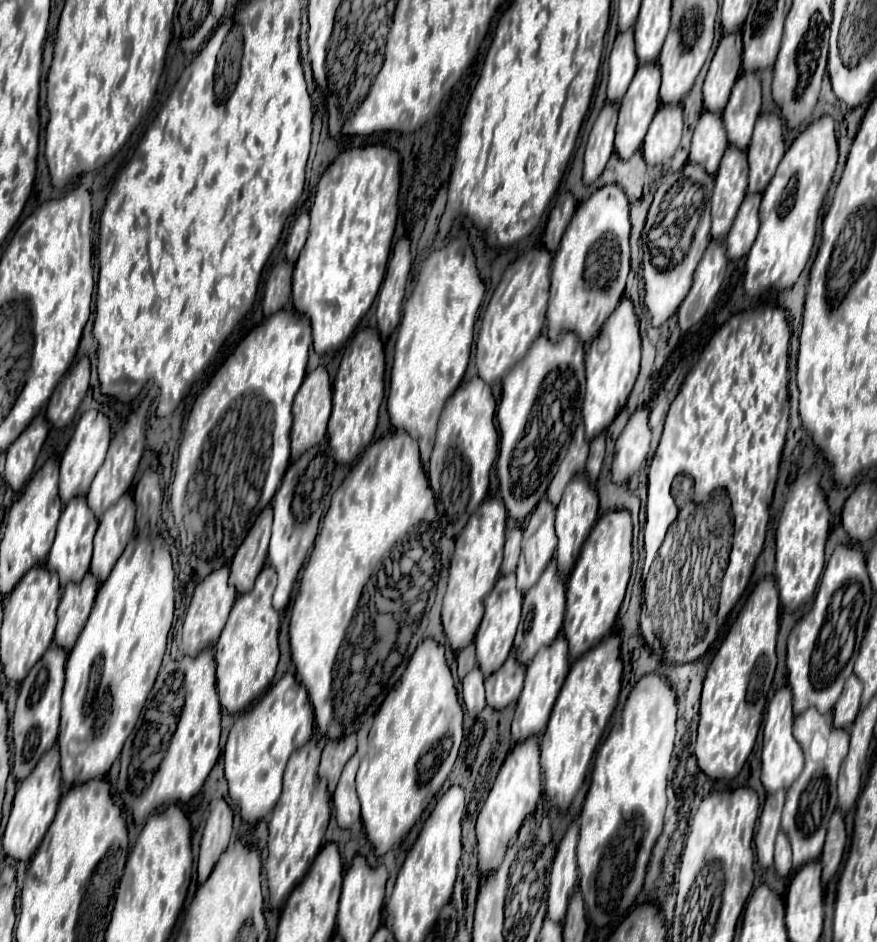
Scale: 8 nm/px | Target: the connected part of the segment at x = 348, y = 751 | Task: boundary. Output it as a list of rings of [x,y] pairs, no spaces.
[[[356,734],[344,736],[340,740],[328,740],[322,752],[322,762],[320,762],[320,778],[326,780],[328,792],[332,794],[338,778],[342,774],[344,764],[348,762],[348,758],[356,752]]]

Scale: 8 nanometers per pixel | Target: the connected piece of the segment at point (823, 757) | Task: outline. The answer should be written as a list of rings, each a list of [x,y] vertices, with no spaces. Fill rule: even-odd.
[[[808,708],[806,712],[802,712],[802,716],[794,718],[794,738],[804,750],[804,770],[786,792],[782,830],[792,842],[792,862],[796,870],[802,864],[820,858],[826,824],[836,808],[836,778],[840,764],[848,752],[850,736],[846,728],[834,728],[832,712],[822,714],[816,708]]]

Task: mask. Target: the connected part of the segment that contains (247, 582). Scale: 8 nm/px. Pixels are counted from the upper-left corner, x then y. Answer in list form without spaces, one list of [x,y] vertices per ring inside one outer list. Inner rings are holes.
[[[268,504],[256,522],[252,524],[250,532],[246,534],[244,542],[234,554],[232,560],[232,584],[236,586],[238,594],[248,592],[254,584],[254,578],[262,570],[266,562],[266,550],[268,550],[268,540],[270,540],[270,526],[272,526],[272,506]]]

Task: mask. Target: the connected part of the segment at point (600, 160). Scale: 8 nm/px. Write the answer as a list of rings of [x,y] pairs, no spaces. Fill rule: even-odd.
[[[608,102],[600,110],[592,126],[584,152],[584,184],[592,184],[602,174],[608,158],[614,154],[616,116],[618,116],[618,106],[614,102]]]

